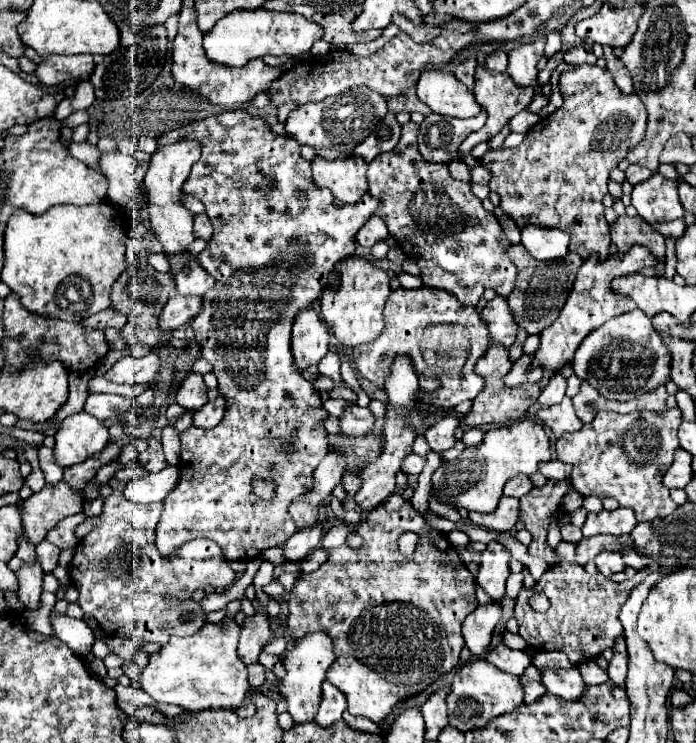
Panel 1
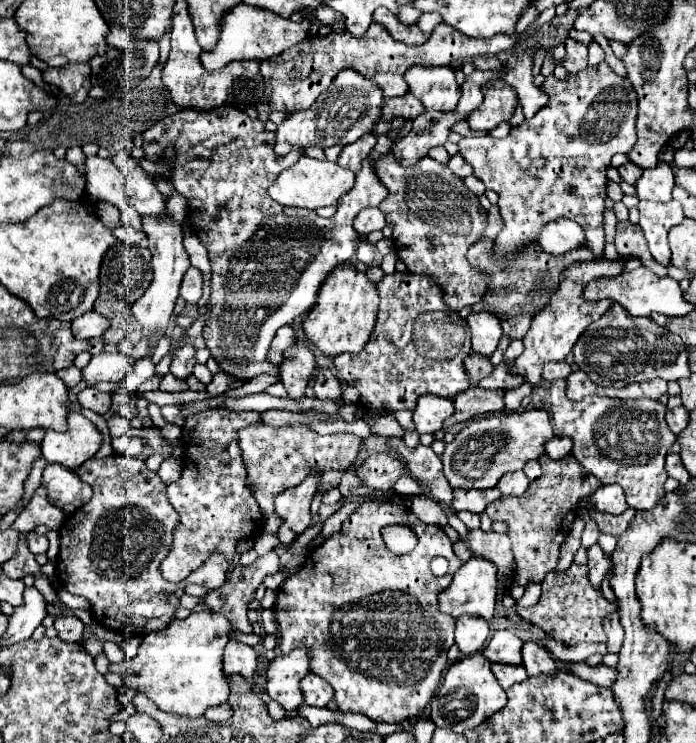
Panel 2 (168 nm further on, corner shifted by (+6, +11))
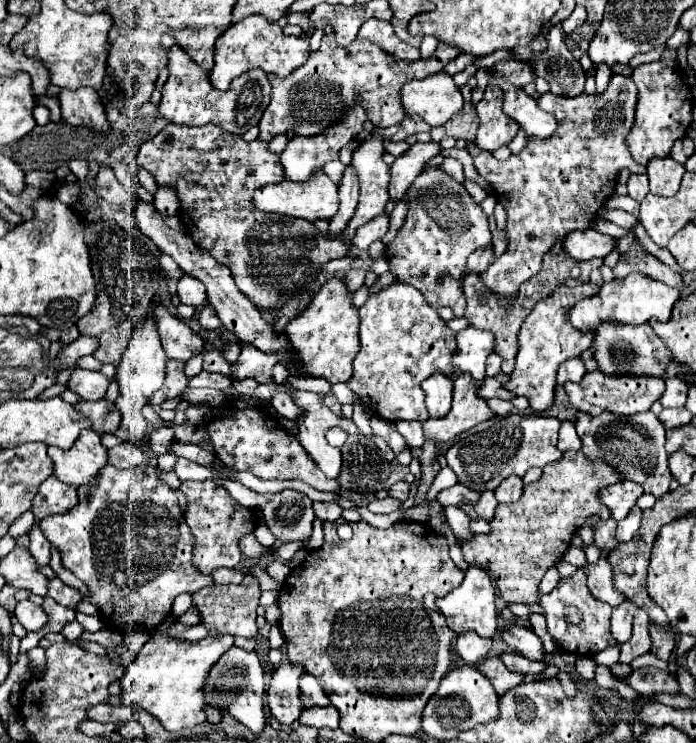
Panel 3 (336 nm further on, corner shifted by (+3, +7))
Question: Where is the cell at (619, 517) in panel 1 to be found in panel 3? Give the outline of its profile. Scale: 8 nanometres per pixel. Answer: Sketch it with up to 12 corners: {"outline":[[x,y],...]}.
{"outline":[[621,481],[599,491],[615,521],[635,507],[643,487]]}

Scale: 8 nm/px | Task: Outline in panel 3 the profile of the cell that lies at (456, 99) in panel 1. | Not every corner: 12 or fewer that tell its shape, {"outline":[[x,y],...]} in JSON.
{"outline":[[445,71],[403,85],[407,115],[445,125],[465,103]]}

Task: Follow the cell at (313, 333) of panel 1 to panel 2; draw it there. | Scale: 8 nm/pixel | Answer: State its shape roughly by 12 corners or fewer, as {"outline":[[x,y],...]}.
{"outline":[[304,341],[284,351],[282,385],[290,399],[306,397],[316,365]]}

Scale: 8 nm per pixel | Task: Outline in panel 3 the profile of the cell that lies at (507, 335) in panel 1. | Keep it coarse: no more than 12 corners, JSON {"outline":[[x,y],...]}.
{"outline":[[475,327],[457,333],[453,365],[485,379],[495,335]]}

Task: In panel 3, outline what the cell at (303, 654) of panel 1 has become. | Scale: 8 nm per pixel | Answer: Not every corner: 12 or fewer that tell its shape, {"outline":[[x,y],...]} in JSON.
{"outline":[[281,663],[271,677],[267,705],[283,725],[303,711],[301,665]]}

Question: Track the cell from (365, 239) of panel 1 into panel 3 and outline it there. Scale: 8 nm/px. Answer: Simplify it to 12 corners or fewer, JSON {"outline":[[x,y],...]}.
{"outline":[[383,213],[361,225],[353,245],[365,251],[373,241],[383,239],[389,217]]}

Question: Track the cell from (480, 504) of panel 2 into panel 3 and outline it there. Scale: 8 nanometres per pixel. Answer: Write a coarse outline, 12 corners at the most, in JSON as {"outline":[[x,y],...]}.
{"outline":[[463,483],[437,495],[443,507],[459,503],[475,505],[479,493]]}

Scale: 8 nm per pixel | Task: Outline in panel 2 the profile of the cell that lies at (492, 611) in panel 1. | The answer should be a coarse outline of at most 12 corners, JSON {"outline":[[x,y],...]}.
{"outline":[[480,617],[456,619],[462,655],[484,649],[490,625]]}

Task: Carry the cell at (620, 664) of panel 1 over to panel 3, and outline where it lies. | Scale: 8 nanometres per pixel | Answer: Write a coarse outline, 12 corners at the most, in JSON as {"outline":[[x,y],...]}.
{"outline":[[629,601],[611,615],[611,635],[617,643],[631,637],[637,607]]}

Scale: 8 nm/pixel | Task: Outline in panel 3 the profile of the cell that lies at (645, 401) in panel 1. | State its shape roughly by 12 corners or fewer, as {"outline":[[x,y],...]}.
{"outline":[[598,369],[567,382],[579,411],[649,411],[661,377],[606,377]]}

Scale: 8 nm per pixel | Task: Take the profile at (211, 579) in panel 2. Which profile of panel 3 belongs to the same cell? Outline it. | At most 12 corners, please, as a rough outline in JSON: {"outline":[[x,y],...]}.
{"outline":[[151,463],[105,465],[39,527],[113,631],[211,585]]}

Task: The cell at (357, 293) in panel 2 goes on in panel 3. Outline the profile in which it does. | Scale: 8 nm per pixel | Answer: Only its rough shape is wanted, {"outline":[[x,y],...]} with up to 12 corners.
{"outline":[[331,277],[285,327],[303,369],[349,381],[359,317]]}

